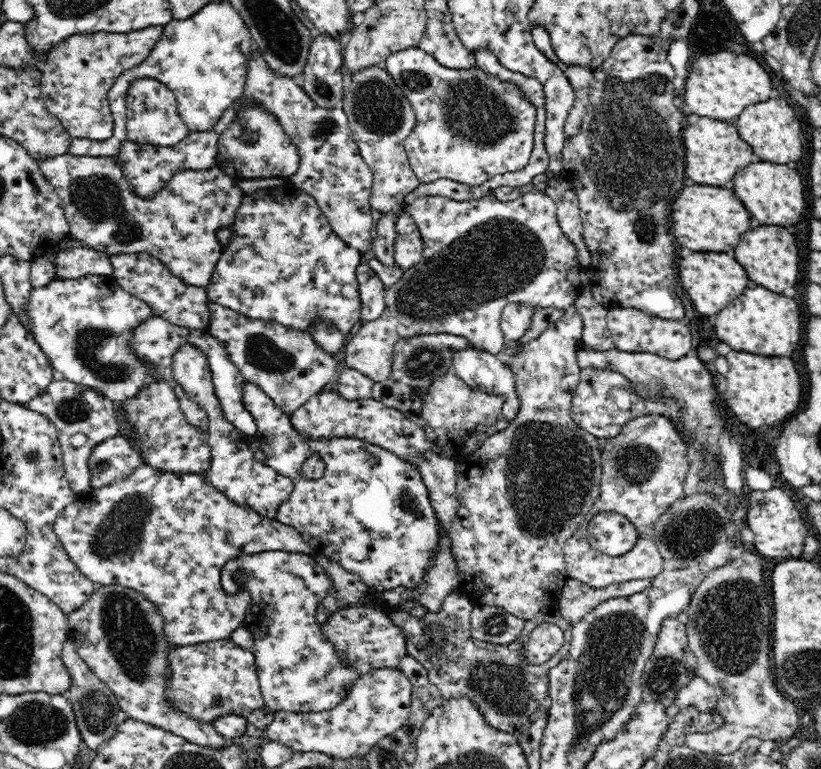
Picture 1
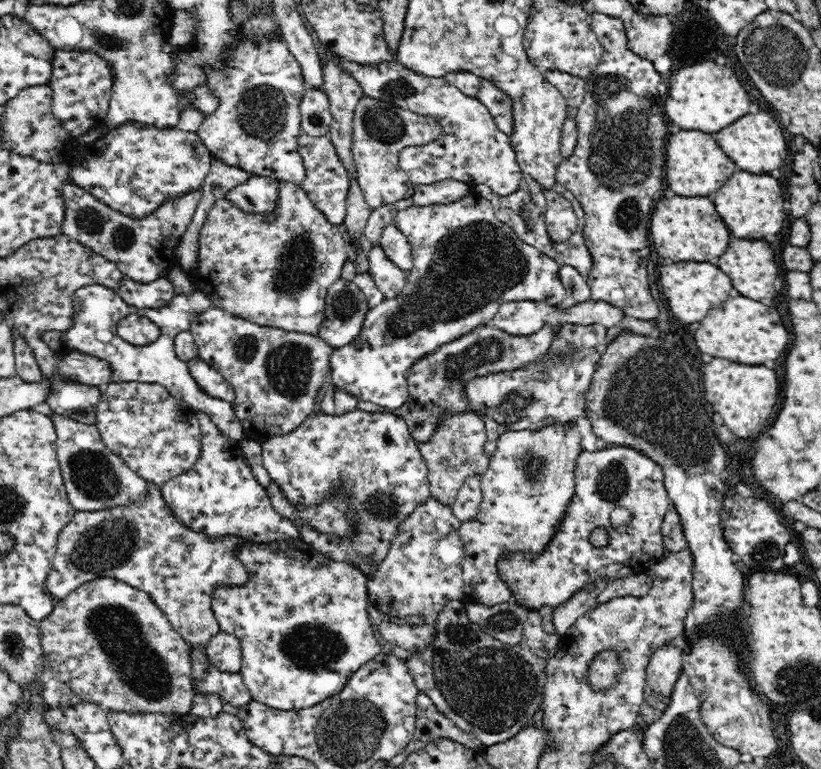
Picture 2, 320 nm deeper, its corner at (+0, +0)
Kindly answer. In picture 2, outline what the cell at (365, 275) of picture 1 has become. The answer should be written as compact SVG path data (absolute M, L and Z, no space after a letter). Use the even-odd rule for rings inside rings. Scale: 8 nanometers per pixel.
M340 278L328 287L325 317L318 335L335 348L346 346L361 333L368 311L367 298L358 285Z

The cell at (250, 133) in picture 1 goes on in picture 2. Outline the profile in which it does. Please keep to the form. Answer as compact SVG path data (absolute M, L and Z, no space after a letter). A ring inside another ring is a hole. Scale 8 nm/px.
M241 28L238 36L238 48L236 52L228 54L228 66L224 66L224 70L208 70L206 86L216 95L217 108L205 116L197 131L198 137L203 140L212 156L221 163L241 168L248 174L276 180L278 183L291 181L301 185L306 169L297 144L298 137L302 135L299 106L307 88L301 66L289 51L282 35L270 42L260 43L259 46L249 42Z

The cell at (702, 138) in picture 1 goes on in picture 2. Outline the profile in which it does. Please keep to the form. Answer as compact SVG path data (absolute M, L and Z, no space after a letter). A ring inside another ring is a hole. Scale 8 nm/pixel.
M699 129L680 130L678 134L669 134L666 148L667 182L668 189L677 196L710 197L714 192L723 188L735 172L740 171L736 162L720 149L719 141L715 137L716 133L704 133Z

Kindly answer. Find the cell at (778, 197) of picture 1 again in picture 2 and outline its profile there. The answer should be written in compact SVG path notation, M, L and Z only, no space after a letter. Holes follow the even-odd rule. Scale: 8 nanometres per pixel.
M735 172L723 188L711 196L715 209L723 217L731 234L746 240L764 239L768 234L778 234L784 226L786 212L782 210L782 188L780 182L764 173Z

